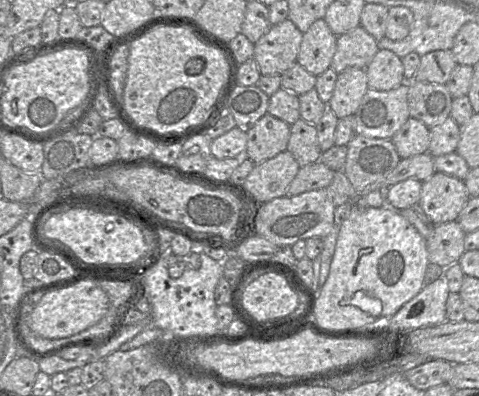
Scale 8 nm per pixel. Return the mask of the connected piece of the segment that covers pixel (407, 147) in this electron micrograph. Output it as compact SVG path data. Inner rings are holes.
M410 116L390 140L401 159L429 153L430 128Z

